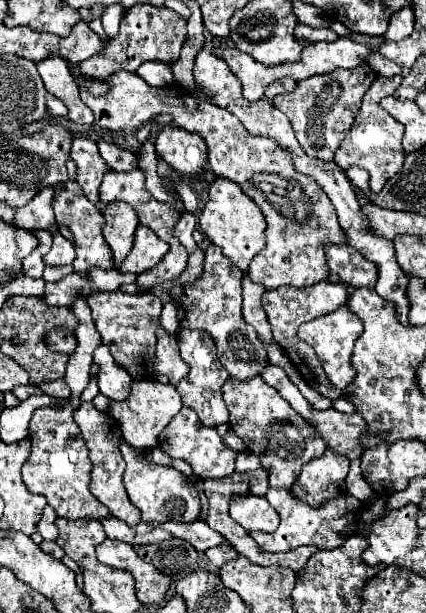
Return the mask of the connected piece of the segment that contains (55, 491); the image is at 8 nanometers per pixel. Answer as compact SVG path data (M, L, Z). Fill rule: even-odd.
M79 396L63 408L39 408L29 426L31 438L31 456L23 466L23 482L31 494L41 494L47 498L49 506L63 518L109 518L109 510L91 494L91 460L87 452L87 444L79 432L79 426L73 420L73 410L79 406Z

